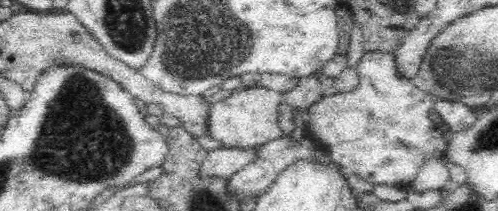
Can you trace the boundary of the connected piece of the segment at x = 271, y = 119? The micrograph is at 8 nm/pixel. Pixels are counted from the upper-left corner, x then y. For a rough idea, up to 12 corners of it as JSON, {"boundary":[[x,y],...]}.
{"boundary":[[258,85],[210,106],[208,135],[252,149],[282,137],[284,93]]}

